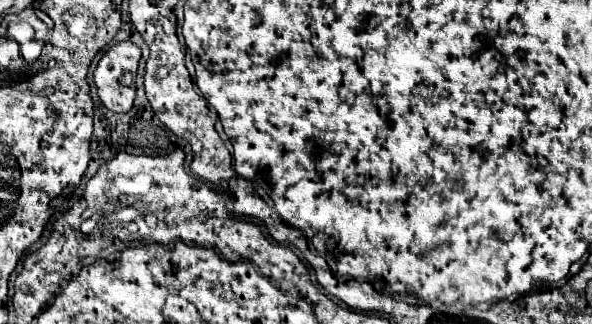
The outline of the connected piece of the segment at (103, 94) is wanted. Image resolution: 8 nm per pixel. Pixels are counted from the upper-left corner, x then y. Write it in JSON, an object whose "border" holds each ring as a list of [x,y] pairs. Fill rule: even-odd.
{"border":[[[126,40],[114,44],[98,62],[94,72],[94,82],[98,88],[98,96],[102,104],[112,112],[128,112],[132,108],[136,88],[124,86],[120,80],[124,74],[134,74],[138,70],[140,48]]]}

